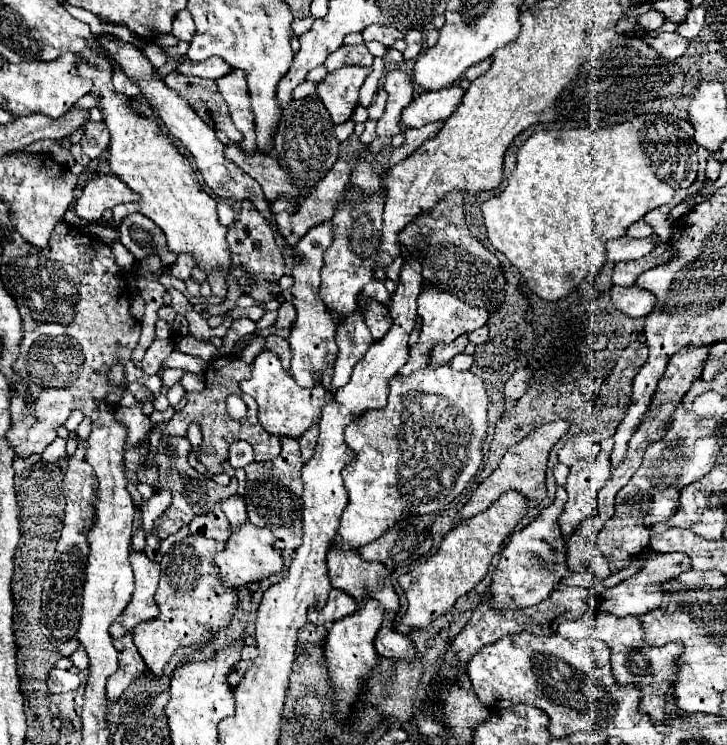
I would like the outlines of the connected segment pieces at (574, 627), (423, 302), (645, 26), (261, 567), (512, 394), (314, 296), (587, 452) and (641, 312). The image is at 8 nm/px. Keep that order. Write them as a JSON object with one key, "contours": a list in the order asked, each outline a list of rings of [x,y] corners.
{"contours":[[[[588,611],[582,619],[566,621],[558,627],[558,633],[566,639],[584,639],[594,637],[604,641],[610,647],[610,661],[612,661],[612,675],[620,687],[634,685],[642,691],[640,699],[640,711],[650,715],[654,723],[664,723],[666,711],[666,699],[670,693],[670,681],[674,681],[674,659],[682,653],[682,645],[668,643],[662,647],[650,647],[642,643],[642,629],[638,617],[616,617],[610,613],[600,611]]],[[[428,283],[422,289],[420,297],[418,297],[418,315],[422,317],[422,333],[420,333],[418,345],[416,347],[410,347],[410,359],[400,369],[402,375],[404,373],[412,373],[418,367],[424,367],[424,363],[428,359],[428,353],[432,351],[432,345],[434,343],[440,343],[440,341],[442,343],[448,343],[448,341],[456,339],[458,335],[462,335],[462,333],[470,333],[470,331],[480,329],[488,321],[488,311],[486,309],[472,307],[466,301],[462,301],[460,297],[456,297],[454,293],[450,293],[446,289],[440,289],[440,287],[434,287],[432,283]]],[[[650,9],[648,13],[644,13],[644,15],[638,17],[638,27],[640,27],[642,31],[654,31],[654,29],[658,29],[662,23],[664,23],[662,15],[658,15],[658,11],[654,11],[654,9]]],[[[250,521],[230,527],[230,537],[224,543],[224,551],[216,553],[216,557],[214,557],[216,565],[220,569],[220,579],[222,579],[224,587],[246,587],[254,581],[260,581],[272,573],[282,571],[282,567],[284,567],[282,557],[274,549],[272,543],[274,543],[272,531],[252,525]]],[[[520,369],[520,371],[516,371],[514,377],[510,377],[510,379],[506,381],[506,387],[504,387],[504,403],[508,403],[508,401],[518,401],[518,399],[524,395],[530,377],[532,377],[532,371],[530,371],[530,369]]],[[[322,221],[316,227],[312,227],[294,247],[296,257],[294,257],[294,267],[292,267],[292,279],[294,285],[290,289],[286,289],[284,293],[280,293],[280,301],[290,301],[296,307],[296,321],[290,329],[290,351],[292,351],[292,375],[296,379],[296,383],[304,383],[304,387],[314,385],[316,379],[320,379],[322,375],[322,367],[326,367],[326,363],[330,363],[330,359],[336,359],[338,347],[334,341],[334,333],[336,333],[336,323],[332,321],[330,311],[326,311],[322,299],[318,299],[318,283],[320,283],[320,267],[324,263],[322,255],[324,251],[332,245],[334,241],[334,223]]],[[[578,433],[572,439],[566,441],[566,445],[560,449],[560,461],[566,465],[574,465],[580,459],[596,459],[600,451],[600,443],[592,443],[588,433]]],[[[614,285],[610,289],[610,299],[614,307],[628,317],[646,317],[654,307],[654,295],[636,285],[632,287]]]]}

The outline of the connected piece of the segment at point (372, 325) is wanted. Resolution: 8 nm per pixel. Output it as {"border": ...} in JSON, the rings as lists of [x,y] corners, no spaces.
{"border":[[[360,299],[360,313],[364,317],[366,327],[372,333],[372,339],[382,339],[382,335],[386,335],[386,331],[390,329],[390,315],[386,311],[386,305],[374,301],[374,299]]]}

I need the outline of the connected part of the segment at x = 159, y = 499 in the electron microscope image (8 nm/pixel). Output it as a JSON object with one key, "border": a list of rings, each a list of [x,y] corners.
{"border":[[[170,491],[154,493],[148,500],[141,503],[142,527],[148,535],[154,529],[154,523],[159,516],[170,506],[172,494]]]}

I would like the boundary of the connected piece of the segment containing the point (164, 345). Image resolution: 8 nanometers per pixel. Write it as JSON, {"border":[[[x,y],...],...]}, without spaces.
{"border":[[[171,338],[155,339],[142,359],[142,369],[149,375],[156,375],[164,359],[174,350]]]}

